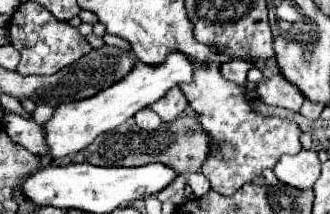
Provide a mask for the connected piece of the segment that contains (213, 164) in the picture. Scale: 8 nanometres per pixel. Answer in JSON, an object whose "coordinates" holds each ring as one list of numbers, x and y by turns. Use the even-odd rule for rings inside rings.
{"coordinates":[[211,56,207,68,197,68,193,80,181,86,191,108,199,114,201,126,211,134,211,154,201,166,203,176,211,182,215,192,225,196,235,194,243,184,259,176,261,170,273,168,283,154,301,152,301,130,291,120,281,118,263,118,259,116,249,100,245,98,245,88,225,80,219,72,219,62]]}

